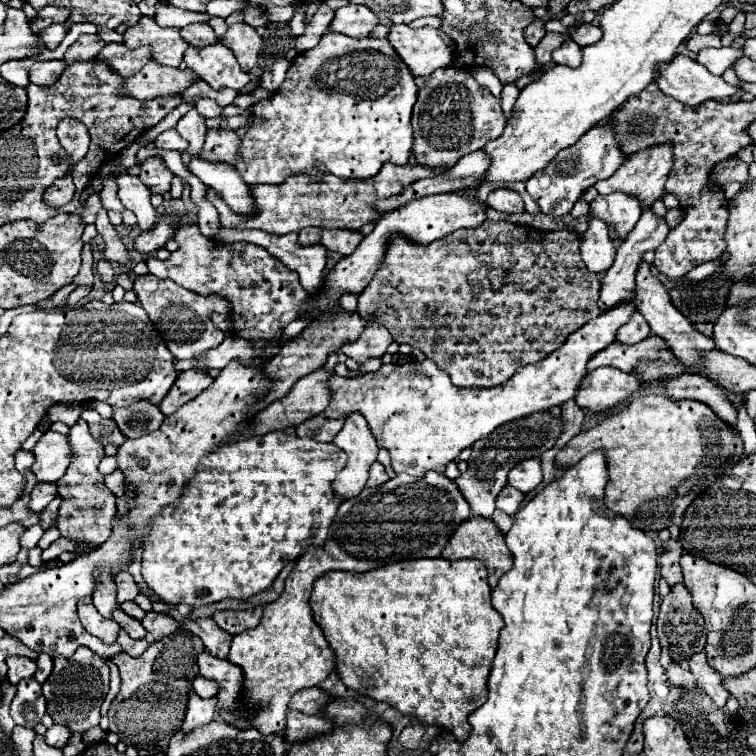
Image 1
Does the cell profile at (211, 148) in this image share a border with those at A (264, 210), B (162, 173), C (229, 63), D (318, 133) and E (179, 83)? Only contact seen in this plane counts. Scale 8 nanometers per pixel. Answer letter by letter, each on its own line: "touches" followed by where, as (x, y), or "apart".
A: apart
B: apart
C: apart
D: touches (240, 152)
E: apart

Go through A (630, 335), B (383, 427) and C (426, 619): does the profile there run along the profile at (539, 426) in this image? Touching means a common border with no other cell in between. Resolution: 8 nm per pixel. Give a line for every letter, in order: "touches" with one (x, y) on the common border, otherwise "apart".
A: apart
B: touches (507, 423)
C: touches (481, 516)

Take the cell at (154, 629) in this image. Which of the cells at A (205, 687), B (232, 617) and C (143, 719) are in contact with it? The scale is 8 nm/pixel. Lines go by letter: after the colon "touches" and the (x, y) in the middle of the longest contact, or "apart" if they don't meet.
A: apart
B: apart
C: touches (167, 635)

